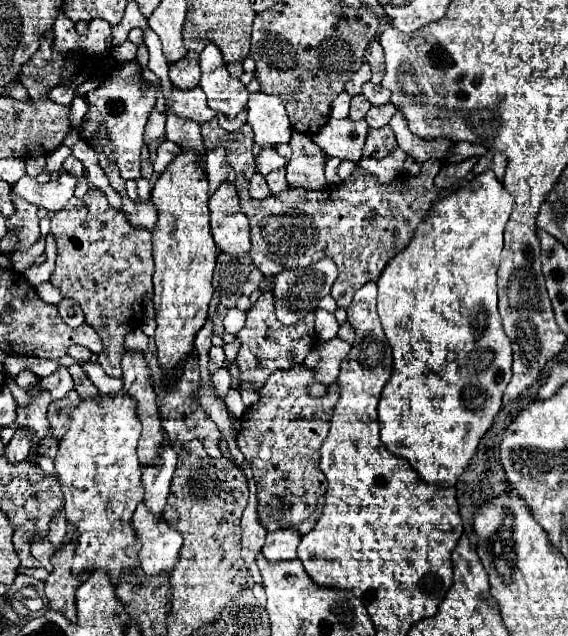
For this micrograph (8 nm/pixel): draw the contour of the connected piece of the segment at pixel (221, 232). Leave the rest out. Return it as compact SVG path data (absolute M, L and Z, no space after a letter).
M221 184L209 200L211 232L221 252L241 256L249 252L249 220L241 212L233 184Z

